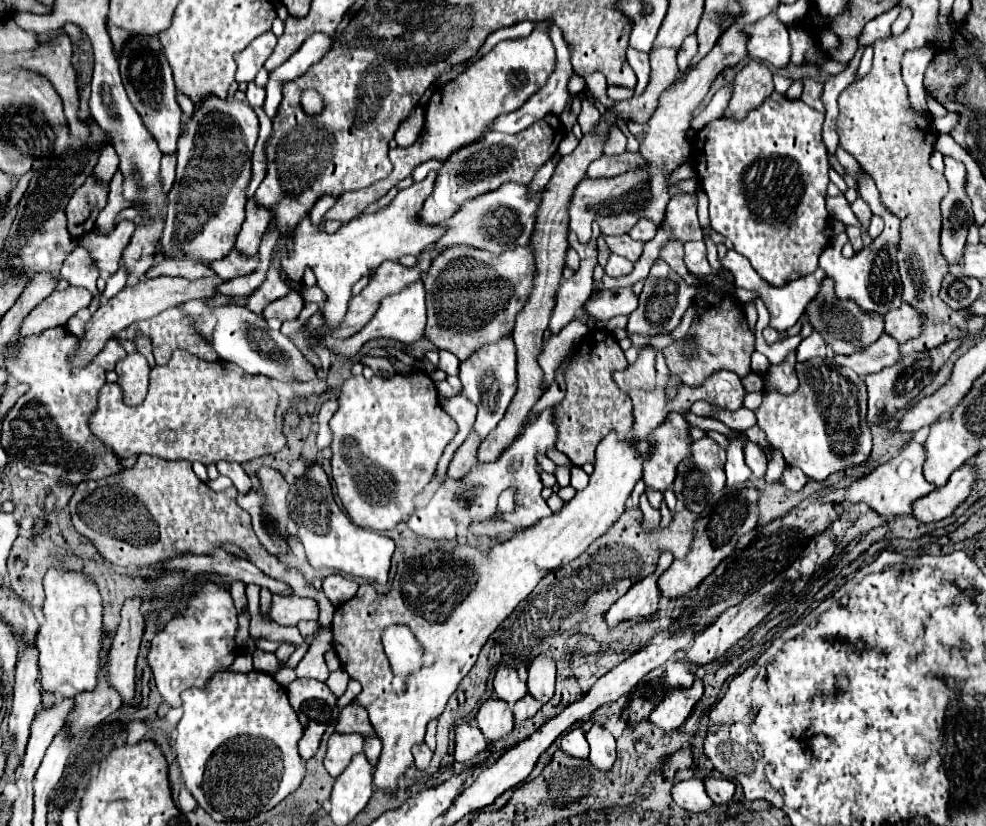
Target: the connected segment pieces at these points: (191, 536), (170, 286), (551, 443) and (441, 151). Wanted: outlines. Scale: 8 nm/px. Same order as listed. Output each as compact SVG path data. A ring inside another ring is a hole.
M139 456L129 470L101 480L81 482L69 500L69 510L75 530L89 538L105 560L121 568L151 566L181 554L211 554L225 544L233 544L267 576L289 584L293 594L315 598L319 604L319 624L331 624L335 606L323 592L309 586L297 570L287 568L261 548L249 514L237 506L235 496L235 488L213 492L195 476L191 464L185 460L169 462L157 456Z
M159 276L159 278L141 278L139 282L127 284L117 296L113 296L111 300L107 300L105 304L101 304L97 308L97 312L91 316L91 320L87 322L85 328L85 336L81 338L81 348L77 350L77 362L79 364L87 364L101 348L103 344L115 334L125 330L129 324L137 322L137 320L145 320L145 318L153 318L157 314L161 314L167 308L173 308L175 304L179 304L181 300L189 300L189 298L205 298L205 296L213 296L215 294L215 284L221 280L185 280L185 278L171 278L171 276Z
M543 410L537 418L533 418L517 442L513 442L513 448L507 448L501 456L501 460L493 464L483 464L481 468L473 468L467 478L463 480L445 480L439 490L433 494L431 502L425 508L419 508L411 514L407 520L407 526L423 538L429 540L451 540L455 538L457 526L465 524L469 526L475 520L487 520L495 516L497 510L497 498L507 486L517 490L517 508L513 514L505 514L503 520L515 524L515 526L533 526L541 518L553 514L547 502L541 498L537 486L541 486L539 468L537 468L537 452L547 454L549 448L555 448L557 444L557 426L555 426L555 410Z
M539 22L535 30L519 40L505 40L499 42L489 54L479 58L477 62L469 64L465 72L461 72L455 80L439 86L433 96L429 98L425 106L425 120L427 126L421 132L419 140L409 148L391 148L389 158L393 162L393 172L363 190L345 192L337 198L335 206L327 210L325 220L339 220L349 222L355 216L363 214L365 208L373 202L377 202L381 196L385 196L399 180L407 178L411 170L425 162L425 160L447 160L455 150L471 144L477 140L483 132L487 132L495 118L509 114L517 108L521 108L535 92L537 88L545 86L545 80L549 80L556 66L555 50L551 48L551 40L545 32L545 24Z

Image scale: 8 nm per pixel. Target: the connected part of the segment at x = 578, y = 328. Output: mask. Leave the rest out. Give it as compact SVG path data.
M573 320L569 326L565 326L565 330L561 330L557 336L551 336L549 340L545 340L545 348L543 354L539 358L541 368L545 368L545 386L551 384L555 370L559 368L559 364L563 362L563 358L569 354L569 350L583 338L583 334L589 332L589 326L583 320Z

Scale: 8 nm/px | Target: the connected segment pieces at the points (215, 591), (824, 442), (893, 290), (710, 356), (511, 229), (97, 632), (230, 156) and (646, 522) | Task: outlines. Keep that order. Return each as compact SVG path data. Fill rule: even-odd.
M205 582L193 590L187 602L187 610L173 618L165 630L153 638L147 660L153 670L157 690L171 708L181 706L179 694L185 688L203 688L213 672L221 672L233 662L235 654L239 652L233 640L235 630L237 610L233 606L229 590L213 582Z
M821 358L797 364L797 374L797 392L763 392L763 404L755 414L767 444L779 450L789 466L801 468L813 480L825 480L829 474L865 462L871 454L871 430L865 420L865 382L851 368L841 368ZM833 444L841 444L841 454L835 452Z
M869 176L861 184L859 194L865 198L865 202L869 204L873 214L879 214L885 220L883 232L867 248L863 248L859 254L855 254L853 258L845 258L841 253L843 245L848 242L847 234L841 233L833 238L829 248L825 248L825 252L819 256L819 268L825 270L827 276L835 280L837 296L843 296L843 298L857 302L857 306L865 312L877 312L883 316L885 312L897 310L901 306L901 276L899 276L899 266L897 266L901 222L881 204L881 198L875 190L875 184Z
M701 290L697 296L697 316L691 324L691 332L697 336L697 358L683 360L679 356L679 342L667 346L663 350L667 358L669 370L677 372L687 386L701 386L713 372L717 370L731 370L741 378L751 374L751 354L755 346L755 336L747 326L747 318L741 308L723 292L707 292Z
M507 182L493 192L481 194L475 200L465 202L463 208L445 222L447 234L437 244L439 246L465 244L465 246L483 248L495 254L513 250L517 246L529 246L533 230L535 230L537 208L539 208L539 198L529 196L527 184Z
M49 570L43 578L45 622L37 632L39 672L45 692L61 698L75 698L81 692L91 692L99 682L101 648L103 648L103 620L101 620L101 594L97 586L77 572ZM75 608L85 608L87 620L75 622Z
M209 96L209 100L201 100L195 104L195 112L189 120L183 122L183 134L179 136L177 146L177 178L173 188L167 194L167 216L165 230L161 236L163 252L167 256L191 256L199 262L211 262L225 256L241 230L245 220L245 190L249 186L249 156L253 154L253 146L257 142L259 122L253 108L247 102L239 100L217 100L217 96Z
M645 493L640 497L639 507L643 512L643 526L645 530L653 530L657 528L661 521L660 511L654 509L648 501L648 498Z

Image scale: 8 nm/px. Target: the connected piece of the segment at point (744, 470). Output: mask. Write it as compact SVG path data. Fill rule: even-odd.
M731 440L731 446L727 448L727 462L725 462L725 472L727 472L727 488L733 490L741 484L745 484L751 476L751 470L747 468L743 460L743 444L741 440Z

